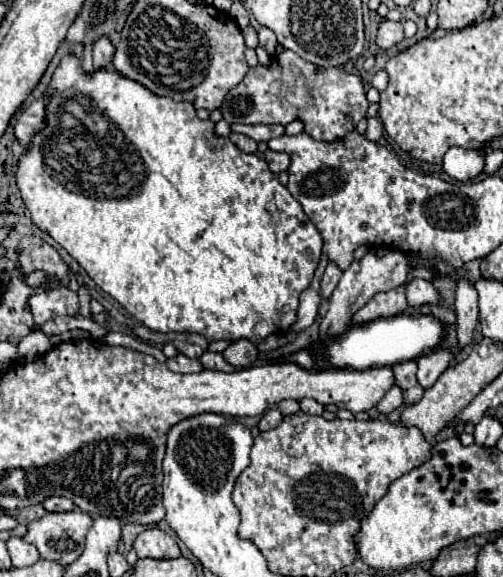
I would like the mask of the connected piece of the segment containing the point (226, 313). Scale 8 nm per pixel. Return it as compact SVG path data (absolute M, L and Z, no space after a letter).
M76 55L62 57L44 97L44 127L32 137L26 153L22 153L18 161L16 183L34 225L46 231L56 243L60 243L104 293L116 299L148 329L158 333L200 333L208 341L248 339L258 345L272 333L290 331L290 327L296 323L298 297L312 285L324 241L312 221L308 221L304 209L300 209L300 203L288 193L284 185L280 185L278 175L268 169L264 159L236 149L236 145L232 145L228 137L218 137L216 143L210 143L206 135L214 131L214 123L198 119L196 109L190 101L176 103L170 97L156 97L156 93L152 93L144 85L116 73L114 69L96 69L92 73L84 73Z

